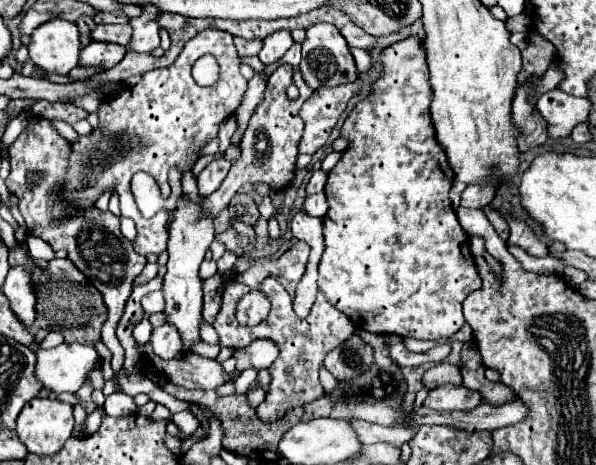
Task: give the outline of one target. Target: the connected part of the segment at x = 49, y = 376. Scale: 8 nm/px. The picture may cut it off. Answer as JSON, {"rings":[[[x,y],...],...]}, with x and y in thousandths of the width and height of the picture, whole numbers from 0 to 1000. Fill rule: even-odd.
{"rings":[[[101,740],[84,753],[60,753],[60,809],[74,834],[101,843],[128,843],[148,817],[148,804],[164,791],[168,766],[144,740]]]}

